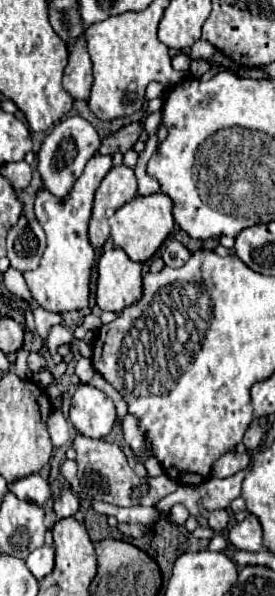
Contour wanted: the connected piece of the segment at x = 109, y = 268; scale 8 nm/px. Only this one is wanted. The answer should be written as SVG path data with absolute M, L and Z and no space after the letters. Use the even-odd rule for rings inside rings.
M121 248L105 250L97 262L97 306L101 310L121 312L133 302L141 300L143 294L143 266L129 260Z

